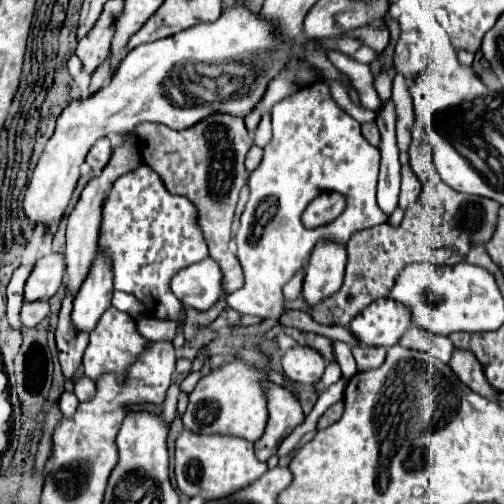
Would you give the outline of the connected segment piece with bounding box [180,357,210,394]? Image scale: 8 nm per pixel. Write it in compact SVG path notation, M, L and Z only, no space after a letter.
M206 357L204 369L202 369L202 371L195 372L194 374L187 375L180 385L181 391L190 394L194 390L196 383L200 380L200 377L202 377L202 375L206 375L208 367L210 367L210 365L208 365L208 357Z

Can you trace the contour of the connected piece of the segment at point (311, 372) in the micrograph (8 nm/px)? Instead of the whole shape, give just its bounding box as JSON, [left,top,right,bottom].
[282,345,326,385]

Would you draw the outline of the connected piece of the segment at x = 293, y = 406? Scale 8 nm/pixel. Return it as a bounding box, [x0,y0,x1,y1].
[254,383,306,463]

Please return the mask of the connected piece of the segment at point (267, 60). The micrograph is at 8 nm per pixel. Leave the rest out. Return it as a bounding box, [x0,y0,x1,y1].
[22,5,306,229]

